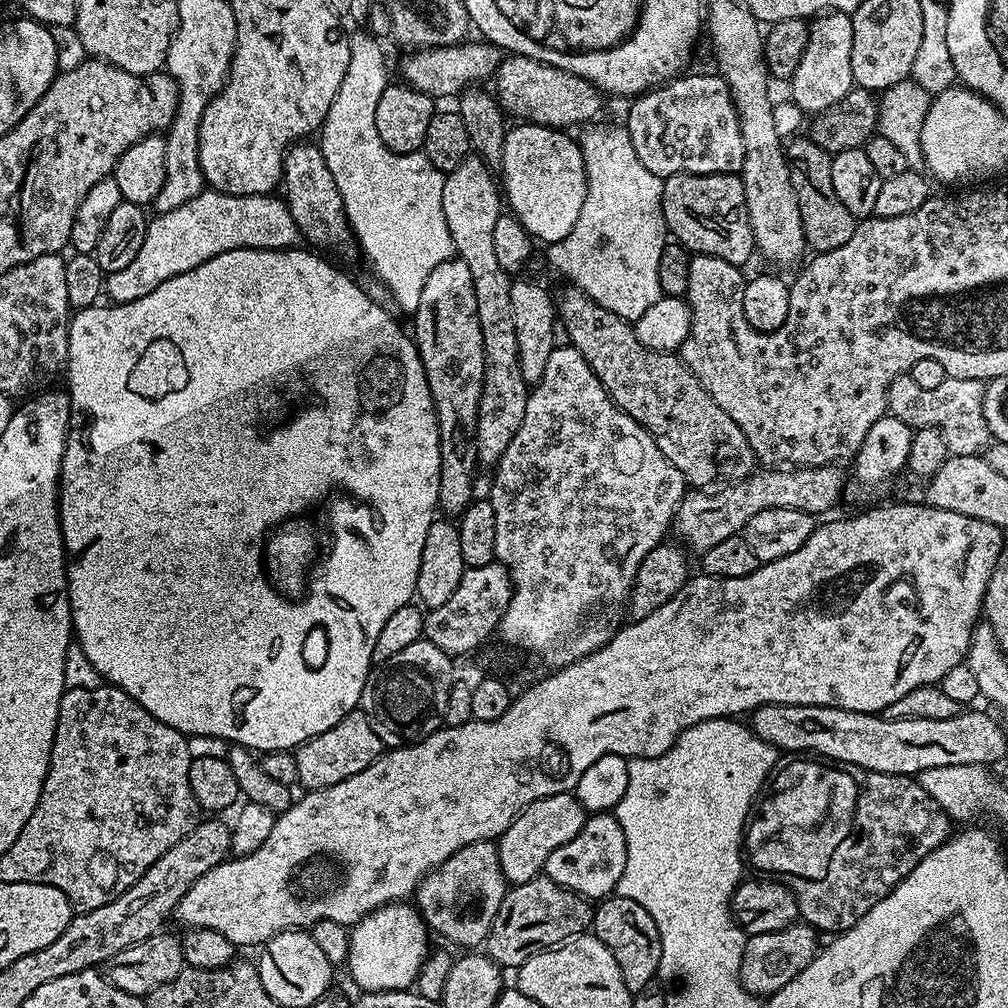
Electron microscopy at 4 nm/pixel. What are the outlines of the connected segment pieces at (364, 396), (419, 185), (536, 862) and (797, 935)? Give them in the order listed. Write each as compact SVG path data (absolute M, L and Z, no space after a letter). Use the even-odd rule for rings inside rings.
M293 246L293 247L291 247L291 248L282 248L282 249L278 249L278 248L239 248L239 249L238 249L238 250L226 250L226 254L218 254L218 255L217 255L217 256L215 256L215 257L214 257L214 258L210 258L210 259L209 259L209 260L207 260L207 261L206 261L206 262L202 262L202 266L194 266L194 270L190 270L190 271L189 271L189 272L187 272L187 273L186 273L186 274L178 274L178 275L177 275L177 276L175 276L175 277L174 277L174 278L170 278L170 279L169 279L169 280L167 280L167 281L166 281L166 282L162 282L162 286L158 286L158 287L157 287L157 288L156 288L156 290L155 290L155 292L151 292L151 293L150 293L150 294L142 294L142 298L134 298L134 302L128 302L128 303L127 303L127 304L114 304L114 303L109 303L109 304L108 304L108 305L107 305L107 307L108 307L108 308L100 308L100 307L101 307L101 306L93 306L93 307L91 307L91 308L81 308L81 309L79 309L79 311L77 311L77 312L76 312L76 313L75 313L75 315L73 315L73 316L72 316L72 317L71 317L71 319L69 319L69 322L68 322L68 367L67 367L67 369L66 369L66 381L67 381L67 380L68 380L68 385L66 385L66 391L67 391L67 394L68 394L68 397L69 397L69 398L70 398L70 402L71 402L71 403L72 403L72 417L71 417L71 418L70 418L70 422L69 422L69 423L68 423L68 437L67 437L67 438L66 438L66 450L65 450L65 451L64 451L64 453L63 453L63 454L62 454L62 466L61 466L61 467L60 467L60 529L61 529L61 530L62 530L62 538L63 538L63 539L64 539L64 557L65 557L65 558L67 558L67 559L68 559L68 597L69 597L69 598L70 598L70 610L71 610L71 611L72 611L72 631L73 631L73 633L74 633L74 640L75 640L75 643L77 643L77 644L80 644L80 645L81 645L81 646L82 646L82 654L86 654L86 658L90 658L90 662L94 662L94 670L98 670L98 674L99 674L99 675L100 675L100 679L101 679L101 681L104 681L104 682L107 682L107 683L109 683L109 684L111 684L111 685L112 685L112 687L114 687L114 688L120 688L120 689L121 689L121 690L122 690L122 691L123 691L123 692L125 692L125 693L126 693L126 694L130 694L130 698L134 698L134 702L138 702L138 706L142 706L142 710L146 710L146 711L147 711L147 712L149 712L149 713L150 713L150 714L154 714L154 718L158 718L158 719L159 719L159 720L164 720L164 721L165 721L165 722L166 722L166 726L174 726L174 727L175 727L175 728L179 728L179 729L180 729L180 731L181 731L181 732L183 732L183 733L184 733L184 735L185 735L185 736L187 736L187 737L190 737L190 736L197 736L197 735L198 735L198 734L206 734L206 735L207 735L207 736L215 736L215 737L216 737L216 738L222 738L222 739L223 739L223 740L229 740L229 741L231 741L231 743L232 743L232 744L240 744L240 745L241 745L241 746L243 746L243 748L247 748L247 749L249 749L249 750L251 750L251 751L252 751L252 752L253 752L253 753L256 753L256 754L263 754L263 753L266 753L266 752L273 752L273 751L274 751L274 750L286 750L286 751L287 751L287 752L292 752L292 751L293 751L293 750L295 750L295 749L297 749L297 748L299 748L299 747L300 747L300 745L302 745L302 744L305 744L305 743L306 743L306 741L307 741L307 740L309 740L309 739L310 739L310 738L314 738L314 737L315 737L315 736L317 736L317 735L318 735L318 734L322 734L322 733L323 733L323 732L325 732L325 731L326 731L326 730L330 730L330 726L338 726L338 722L342 722L342 718L346 718L346 714L350 714L350 713L351 713L351 712L354 712L354 711L357 711L357 708L358 708L358 703L359 703L359 700L360 700L360 698L361 698L361 696L362 696L362 686L366 686L366 678L367 678L367 677L368 677L368 674L369 674L369 672L371 672L371 671L372 671L372 669L373 669L373 667L374 667L374 665L373 665L373 662L372 662L372 653L373 653L373 652L374 652L374 642L378 642L378 634L382 634L382 626L386 626L386 621L387 621L387 620L389 620L389 619L390 619L390 614L394 614L394 610L398 610L398 609L400 609L400 607L402 607L402 606L406 606L406 605L407 605L407 604L410 604L410 603L413 603L413 600L414 600L414 597L415 597L415 594L416 594L416 583L417 583L417 582L418 582L418 566L422 566L422 546L426 546L426 530L430 530L430 526L431 526L431 525L432 525L432 521L433 521L433 520L435 520L435 519L437 519L437 516L438 516L438 505L439 505L439 502L440 502L440 499L439 499L439 498L438 498L438 490L437 490L437 489L436 489L436 481L437 481L437 479L438 479L438 437L437 437L437 435L436 435L436 429L437 429L437 428L438 428L438 418L437 418L437 417L436 417L436 411L435 411L435 410L434 410L434 406L433 406L433 405L432 405L432 399L431 399L431 398L430 398L430 386L429 386L429 385L428 385L428 383L427 383L427 382L426 382L426 374L425 374L425 373L424 373L424 367L423 367L423 366L422 366L422 362L421 362L421 361L420 361L420 351L419 351L419 350L417 350L417 349L416 349L416 346L415 346L415 343L414 343L414 340L413 340L413 337L412 337L412 336L411 336L411 335L409 335L409 333L408 333L408 336L407 336L407 334L406 334L406 333L404 333L404 332L403 332L403 330L402 330L402 329L400 329L400 324L399 324L399 322L398 322L398 321L396 321L396 320L395 320L395 318L394 318L394 317L392 317L392 316L391 316L391 314L390 314L390 313L388 313L388 312L387 312L387 310L386 310L386 309L387 309L387 307L385 307L385 305L384 305L384 304L375 304L375 302L374 302L374 301L373 301L373 300L371 300L371 298L370 298L370 297L369 297L369 296L368 296L368 293L367 293L367 291L365 291L365 289L364 289L364 288L363 288L363 287L361 287L361 288L359 288L359 286L358 286L358 285L356 285L356 284L355 284L355 282L354 282L354 281L352 281L352 280L351 280L351 278L350 278L350 277L348 277L348 276L347 276L347 274L346 274L346 273L344 273L344 272L339 272L339 270L338 270L338 269L336 269L336 268L335 268L335 266L334 266L334 265L332 265L332 264L331 264L331 262L330 262L330 261L328 261L328 260L323 260L323 258L322 258L322 257L320 257L320 256L323 256L323 255L320 255L320 254L317 254L317 253L316 253L316 252L315 252L315 251L312 251L312 250L307 250L307 251L308 251L308 252L303 252L303 250L302 250L302 249L300 249L300 246ZM310 637L312 637L312 638L318 638L318 639L320 639L320 640L321 640L321 641L322 641L322 642L323 642L323 644L324 644L324 646L323 646L323 658L324 658L324 660L323 660L323 662L322 662L322 663L321 663L321 664L320 664L320 665L319 665L319 666L306 666L306 658L305 658L305 657L304 657L304 651L305 651L305 650L306 650L306 642L307 642L307 641L308 641L308 640L309 640L309 638L310 638Z
M367 31L351 33L350 66L346 66L346 78L342 78L342 86L338 86L334 102L330 102L330 110L318 133L318 143L326 158L326 166L330 166L330 174L334 174L355 243L358 248L360 244L369 266L376 271L375 279L388 289L389 297L393 301L396 299L402 311L414 314L418 310L418 298L422 298L422 286L426 286L426 278L430 278L430 270L454 256L446 214L442 214L445 173L439 172L423 151L395 152L384 145L382 138L378 138L374 110L378 106L378 98L382 98L382 90L390 83L388 60L380 44L383 43Z
M563 792L546 798L538 798L523 808L510 822L510 826L495 841L498 850L498 862L502 862L502 874L509 885L530 882L541 875L546 858L562 846L562 842L570 842L578 830L582 830L586 819L584 807L578 802L576 794Z
M797 922L786 926L782 930L774 930L770 934L754 934L748 936L744 942L742 966L740 967L740 981L751 996L767 998L772 993L782 990L790 978L802 974L806 966L816 957L818 943L816 944L817 929L811 924Z

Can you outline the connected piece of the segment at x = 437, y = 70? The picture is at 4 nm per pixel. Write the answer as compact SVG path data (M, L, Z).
M487 42L468 43L452 44L448 48L422 48L409 51L405 55L408 57L400 64L400 72L404 75L401 76L403 83L433 98L439 98L439 96L456 98L464 89L472 85L486 82L484 80L491 81L502 59L501 49Z

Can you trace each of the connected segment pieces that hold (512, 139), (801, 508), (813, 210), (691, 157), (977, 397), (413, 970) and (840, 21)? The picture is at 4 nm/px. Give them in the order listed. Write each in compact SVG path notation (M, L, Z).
M531 122L517 125L517 128L509 127L504 133L502 158L498 165L502 177L502 196L507 207L508 204L512 207L509 208L511 215L528 231L528 235L547 246L566 238L566 234L574 230L574 222L578 222L578 214L582 211L582 202L586 202L586 170L582 162L582 150L575 139L568 137L571 135L567 131Z
M823 464L821 468L798 468L785 470L780 466L768 466L760 472L753 471L745 480L737 480L715 490L685 491L672 521L671 531L676 532L675 539L689 553L702 554L731 536L739 536L744 531L746 522L762 510L781 508L799 512L828 512L840 500L844 492L844 476L839 467Z
M800 134L789 139L786 144L790 182L794 186L794 198L798 198L798 214L802 218L804 243L813 253L838 250L838 246L846 246L854 234L857 217L842 206L838 194L834 194L834 181L830 179L830 166L833 153L822 150L807 135Z
M681 74L659 86L653 87L651 90L635 97L631 101L632 104L628 108L628 121L626 127L630 134L630 142L634 142L634 151L638 154L638 162L642 162L642 166L646 166L646 170L650 170L650 174L661 178L669 176L677 176L678 174L726 174L731 176L739 174L742 170L742 162L744 161L744 147L742 146L742 130L740 129L740 115L736 113L736 107L732 101L732 95L728 89L728 83L724 81L723 76L713 74L713 76L688 76L689 74Z
M904 373L891 383L887 392L889 415L906 422L909 428L941 428L951 455L974 456L985 451L992 435L984 414L985 383L976 379L948 377L935 390L916 385L911 373Z
M408 902L387 904L366 914L357 924L351 925L349 936L350 954L346 969L361 993L411 989L430 951L430 929L419 911Z
M825 12L817 15L808 26L808 41L790 81L790 98L800 107L801 113L824 112L842 102L854 85L850 70L850 46L854 46L852 18L846 12Z

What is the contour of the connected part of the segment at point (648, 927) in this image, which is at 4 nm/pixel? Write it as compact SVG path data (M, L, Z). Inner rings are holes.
M615 894L599 901L592 913L591 931L614 954L614 962L618 962L618 970L622 970L622 982L630 991L636 993L642 986L653 983L657 979L662 958L662 938L658 934L658 926L654 926L654 918L646 914L638 902L630 902L630 898L622 898Z

